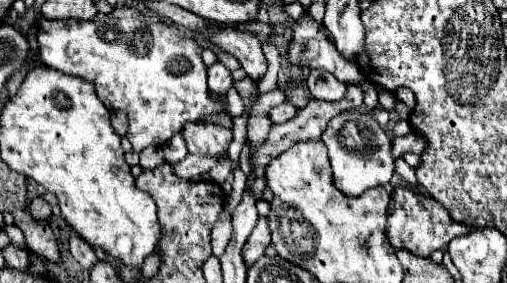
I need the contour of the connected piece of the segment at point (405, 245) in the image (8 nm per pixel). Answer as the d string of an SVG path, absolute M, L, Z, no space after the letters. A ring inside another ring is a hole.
M395 187L391 193L391 203L387 209L387 227L385 235L395 251L407 249L419 257L429 257L437 249L445 249L453 237L467 235L471 229L453 221L445 207L431 197L415 193L407 187Z

